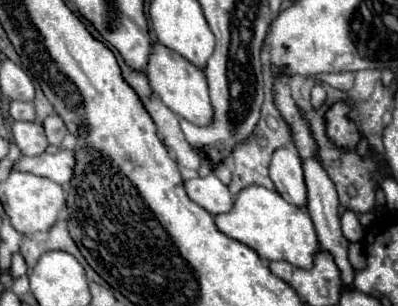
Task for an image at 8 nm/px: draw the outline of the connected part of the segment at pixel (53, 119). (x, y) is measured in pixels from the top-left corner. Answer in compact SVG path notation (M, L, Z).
M50 115L48 119L44 119L44 129L46 129L46 137L50 145L60 145L60 141L66 135L66 125L58 115Z

